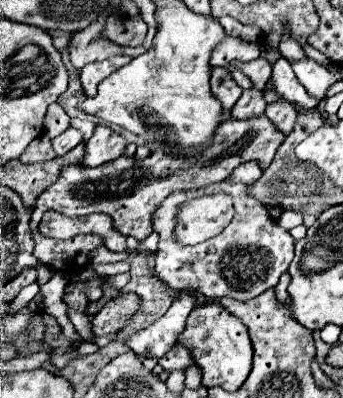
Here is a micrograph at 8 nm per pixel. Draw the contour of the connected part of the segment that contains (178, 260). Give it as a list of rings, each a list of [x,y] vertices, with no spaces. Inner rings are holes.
[[[227,179],[219,183],[211,183],[203,187],[203,195],[227,191],[235,199],[235,219],[215,239],[199,243],[195,247],[179,247],[175,239],[171,239],[171,223],[175,223],[175,207],[179,203],[199,197],[195,189],[191,191],[175,191],[171,193],[153,213],[153,231],[159,233],[157,247],[157,275],[173,289],[195,289],[209,299],[235,297],[239,301],[247,301],[249,297],[257,297],[267,289],[275,287],[279,277],[287,271],[293,259],[293,237],[289,231],[277,225],[273,217],[269,217],[267,207],[249,195],[249,187],[243,183],[231,183]]]

